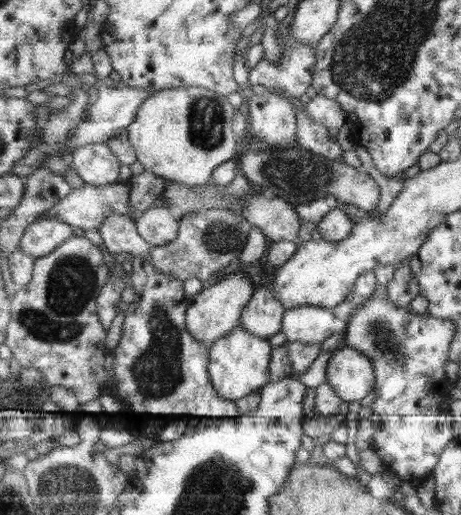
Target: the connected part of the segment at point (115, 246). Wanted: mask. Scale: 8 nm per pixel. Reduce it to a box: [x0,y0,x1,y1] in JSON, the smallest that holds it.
[98,213,151,258]

